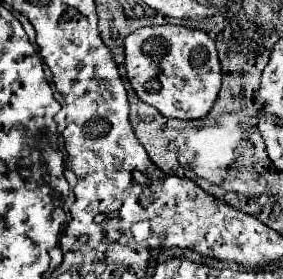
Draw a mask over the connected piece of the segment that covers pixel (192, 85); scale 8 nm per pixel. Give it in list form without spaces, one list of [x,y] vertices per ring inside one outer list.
[[[183,25],[141,27],[125,39],[127,79],[137,97],[165,117],[193,121],[203,119],[219,97],[221,65],[215,41],[203,29]]]

